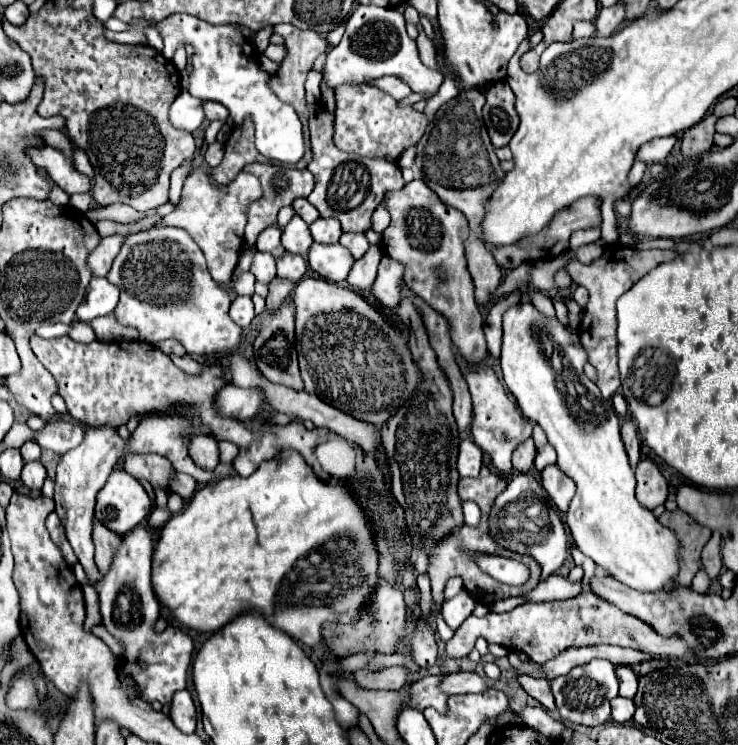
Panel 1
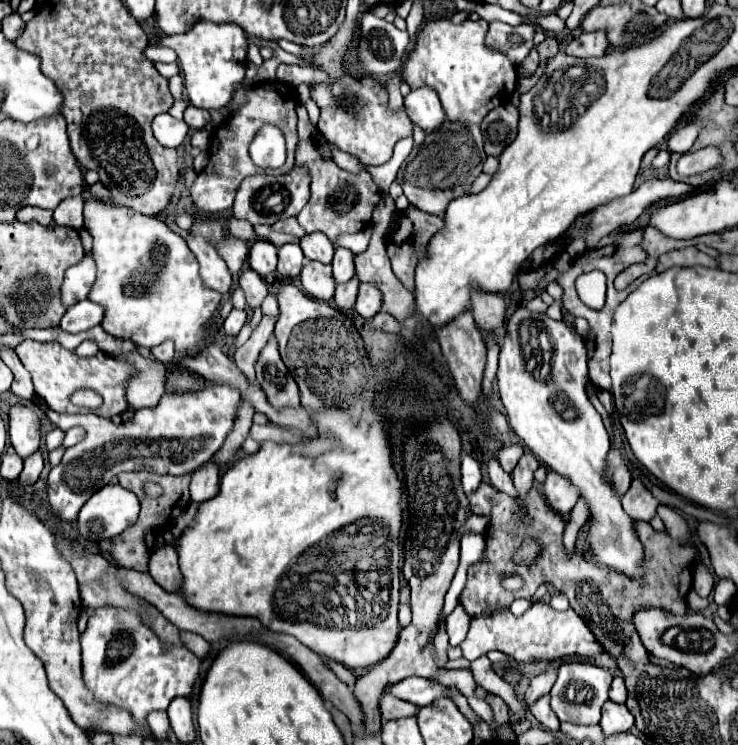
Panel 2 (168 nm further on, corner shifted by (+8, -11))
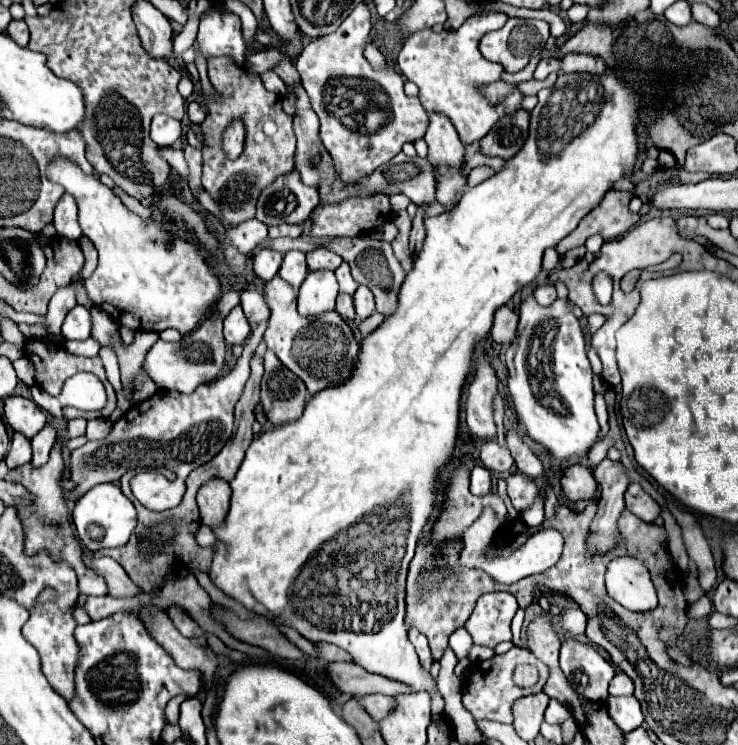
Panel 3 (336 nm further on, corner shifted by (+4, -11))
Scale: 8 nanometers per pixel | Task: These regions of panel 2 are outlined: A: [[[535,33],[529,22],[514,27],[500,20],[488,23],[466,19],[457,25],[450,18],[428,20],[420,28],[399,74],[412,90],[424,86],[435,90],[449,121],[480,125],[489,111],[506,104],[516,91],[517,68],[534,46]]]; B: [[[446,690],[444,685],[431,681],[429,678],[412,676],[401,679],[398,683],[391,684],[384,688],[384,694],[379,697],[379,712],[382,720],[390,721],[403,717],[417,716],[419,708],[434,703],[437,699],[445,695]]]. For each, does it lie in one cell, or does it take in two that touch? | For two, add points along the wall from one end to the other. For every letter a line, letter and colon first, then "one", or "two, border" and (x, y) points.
A: two, border (489, 23), (484, 36), (484, 43), (490, 48), (501, 52), (516, 68)
B: two, border (384, 693), (387, 692), (403, 698), (419, 707)

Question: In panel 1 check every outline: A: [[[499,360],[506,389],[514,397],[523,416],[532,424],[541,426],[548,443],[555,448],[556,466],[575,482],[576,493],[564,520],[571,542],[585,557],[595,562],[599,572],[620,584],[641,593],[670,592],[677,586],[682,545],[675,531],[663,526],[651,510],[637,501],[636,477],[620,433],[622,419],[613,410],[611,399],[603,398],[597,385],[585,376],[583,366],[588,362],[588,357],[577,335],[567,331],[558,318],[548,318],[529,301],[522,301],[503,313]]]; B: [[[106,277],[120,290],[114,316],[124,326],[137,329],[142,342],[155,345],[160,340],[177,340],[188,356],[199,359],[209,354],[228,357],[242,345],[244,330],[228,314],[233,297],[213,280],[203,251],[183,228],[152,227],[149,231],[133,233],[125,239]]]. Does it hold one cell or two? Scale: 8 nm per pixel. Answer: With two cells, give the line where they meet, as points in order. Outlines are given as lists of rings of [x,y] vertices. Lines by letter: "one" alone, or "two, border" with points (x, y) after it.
A: one
B: one

